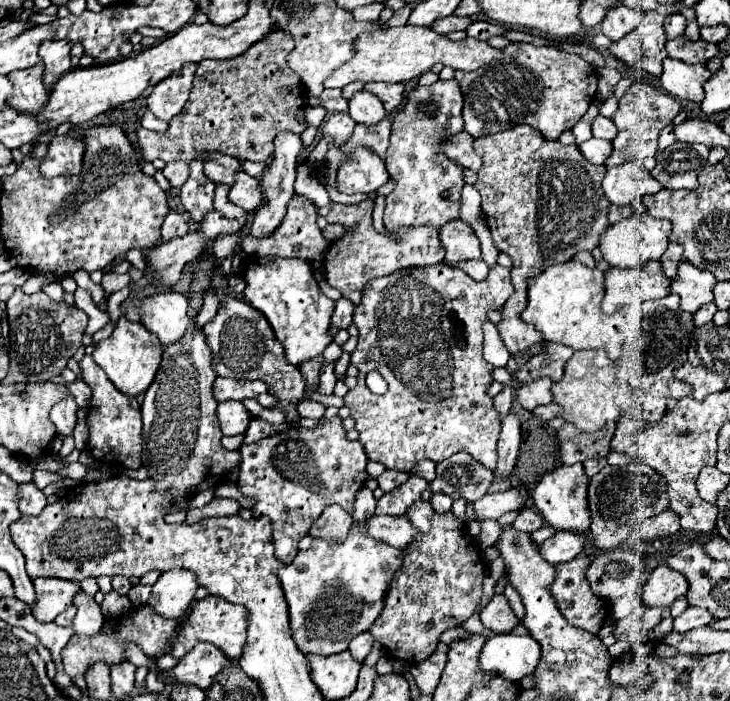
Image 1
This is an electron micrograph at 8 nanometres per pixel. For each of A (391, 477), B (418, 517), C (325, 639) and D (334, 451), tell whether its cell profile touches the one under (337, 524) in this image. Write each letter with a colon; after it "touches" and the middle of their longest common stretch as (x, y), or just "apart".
A: apart
B: apart
C: touches (336, 539)
D: touches (326, 507)

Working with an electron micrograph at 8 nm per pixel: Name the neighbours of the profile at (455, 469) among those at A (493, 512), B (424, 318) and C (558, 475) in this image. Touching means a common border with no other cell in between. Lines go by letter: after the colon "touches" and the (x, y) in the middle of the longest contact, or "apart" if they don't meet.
A: touches (479, 498)
B: touches (471, 457)
C: apart

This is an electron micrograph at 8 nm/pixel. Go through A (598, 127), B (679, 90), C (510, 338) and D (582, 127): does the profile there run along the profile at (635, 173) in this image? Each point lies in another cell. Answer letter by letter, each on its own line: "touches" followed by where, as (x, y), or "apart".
A: apart
B: apart
C: touches (602, 187)
D: apart

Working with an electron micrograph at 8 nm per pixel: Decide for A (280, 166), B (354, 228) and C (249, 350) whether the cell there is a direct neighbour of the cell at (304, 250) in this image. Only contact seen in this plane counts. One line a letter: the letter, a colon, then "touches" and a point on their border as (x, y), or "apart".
A: touches (276, 227)
B: touches (308, 199)
C: apart

